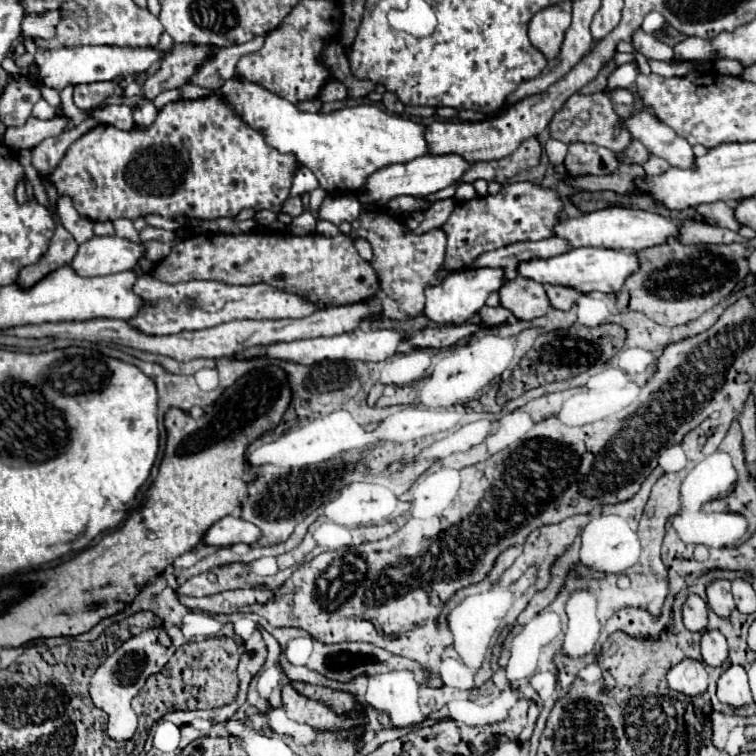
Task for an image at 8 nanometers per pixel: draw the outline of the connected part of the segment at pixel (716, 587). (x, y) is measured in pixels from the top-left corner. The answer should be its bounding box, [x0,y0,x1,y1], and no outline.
[707,579,735,617]

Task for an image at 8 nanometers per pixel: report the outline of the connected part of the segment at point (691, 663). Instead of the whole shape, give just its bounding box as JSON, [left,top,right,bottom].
[667,659,707,697]

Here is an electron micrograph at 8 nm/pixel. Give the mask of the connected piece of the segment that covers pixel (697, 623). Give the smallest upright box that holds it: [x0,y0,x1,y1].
[683,595,707,633]

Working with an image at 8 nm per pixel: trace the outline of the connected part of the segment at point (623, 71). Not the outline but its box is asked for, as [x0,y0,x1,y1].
[607,63,637,91]

